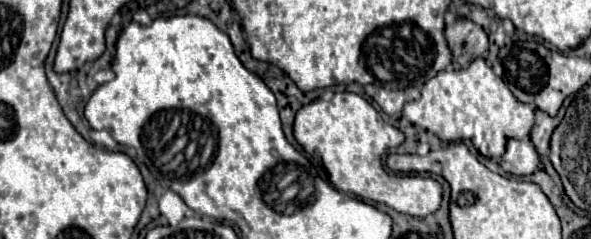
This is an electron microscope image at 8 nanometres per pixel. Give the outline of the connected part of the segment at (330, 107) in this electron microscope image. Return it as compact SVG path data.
M344 91L336 93L330 101L316 99L314 103L300 107L294 119L294 137L306 153L322 159L322 165L330 175L330 183L338 191L346 191L366 201L386 203L400 213L416 217L426 217L440 207L442 185L432 177L394 177L384 171L382 155L386 149L400 145L404 135L396 127L388 125L380 113L356 93Z

